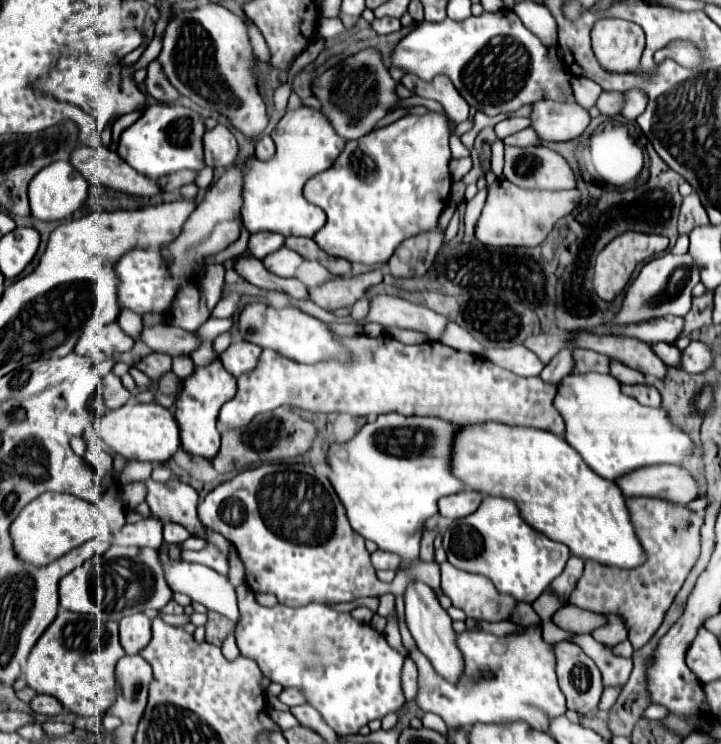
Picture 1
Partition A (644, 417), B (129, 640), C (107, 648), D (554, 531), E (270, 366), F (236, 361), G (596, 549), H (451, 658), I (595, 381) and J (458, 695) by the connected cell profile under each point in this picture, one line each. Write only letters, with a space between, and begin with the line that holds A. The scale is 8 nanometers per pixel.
A I
B
C
D G
E
F
H
J

